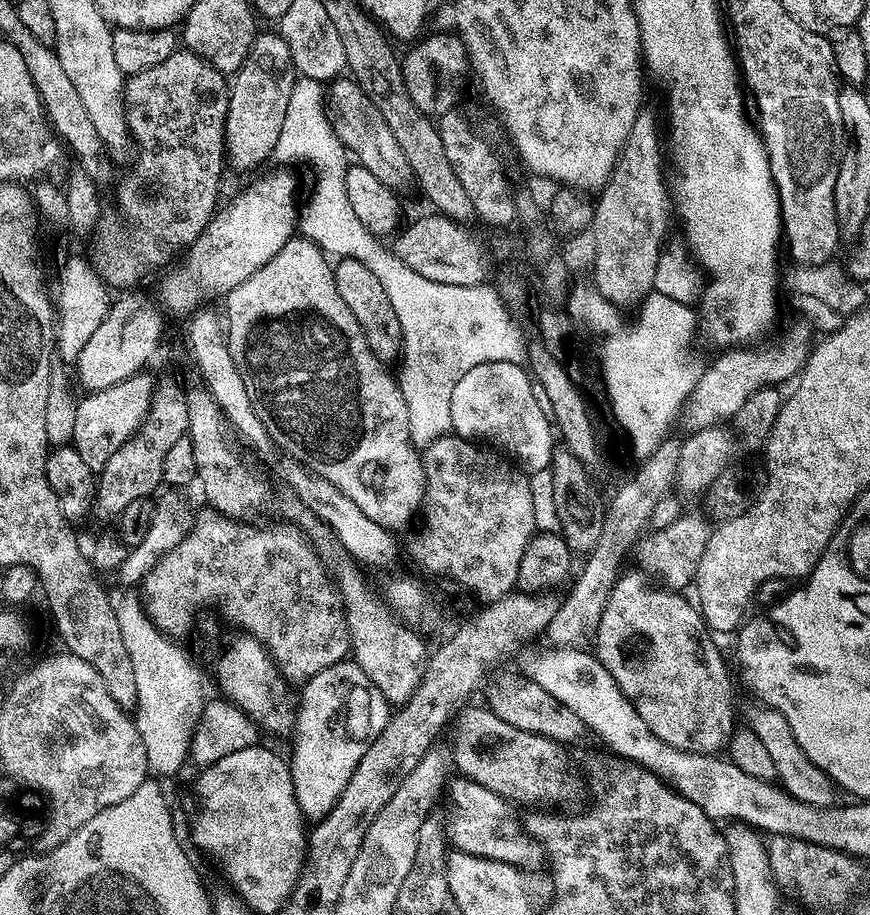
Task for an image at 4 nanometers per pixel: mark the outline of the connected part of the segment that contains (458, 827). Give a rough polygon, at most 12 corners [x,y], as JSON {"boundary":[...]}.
{"boundary":[[460,778],[455,851],[533,870],[544,845],[509,801]]}

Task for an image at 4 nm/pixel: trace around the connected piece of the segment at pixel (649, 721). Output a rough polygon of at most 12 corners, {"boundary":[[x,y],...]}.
{"boundary":[[617,576],[594,654],[662,742],[719,753],[732,680],[699,607]]}

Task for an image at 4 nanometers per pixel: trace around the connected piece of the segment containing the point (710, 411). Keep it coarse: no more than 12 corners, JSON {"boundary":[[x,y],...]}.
{"boundary":[[813,329],[732,346],[705,367],[682,413],[724,424],[754,390],[804,371]]}

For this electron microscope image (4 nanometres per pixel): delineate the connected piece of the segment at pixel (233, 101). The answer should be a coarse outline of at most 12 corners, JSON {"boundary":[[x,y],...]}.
{"boundary":[[261,31],[231,77],[222,140],[273,155],[298,73]]}

